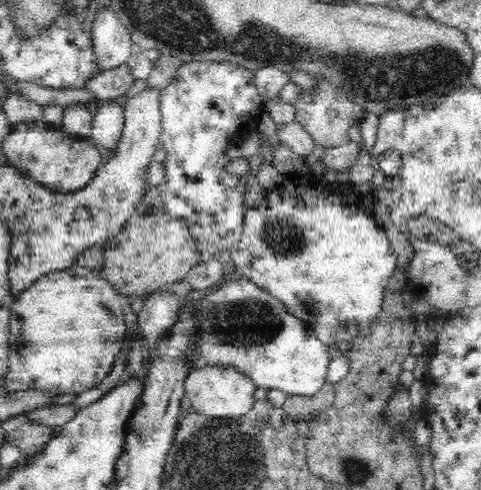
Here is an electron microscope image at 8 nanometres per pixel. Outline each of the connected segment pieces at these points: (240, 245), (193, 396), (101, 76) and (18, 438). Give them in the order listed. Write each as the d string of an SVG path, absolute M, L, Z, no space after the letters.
M294 176L286 180L282 177L280 186L276 190L268 189L257 208L245 212L241 240L228 252L236 267L227 279L250 279L280 298L290 314L310 324L320 341L335 347L337 343L356 335L354 332L368 328L368 324L378 318L387 283L396 270L397 255L384 228L374 219L371 204L366 208L362 202L348 202L348 194L354 196L352 188L300 192L296 190L296 184L292 186L292 180Z
M205 366L191 370L185 380L185 395L191 400L191 410L209 417L241 417L255 402L257 386L248 376L236 371L234 367Z
M124 63L109 71L98 73L92 77L85 86L93 92L93 96L99 101L109 101L126 95L126 92L134 86L136 78L128 64Z
M27 413L1 421L6 442L18 447L25 460L33 459L42 452L55 436L56 426L36 424Z

